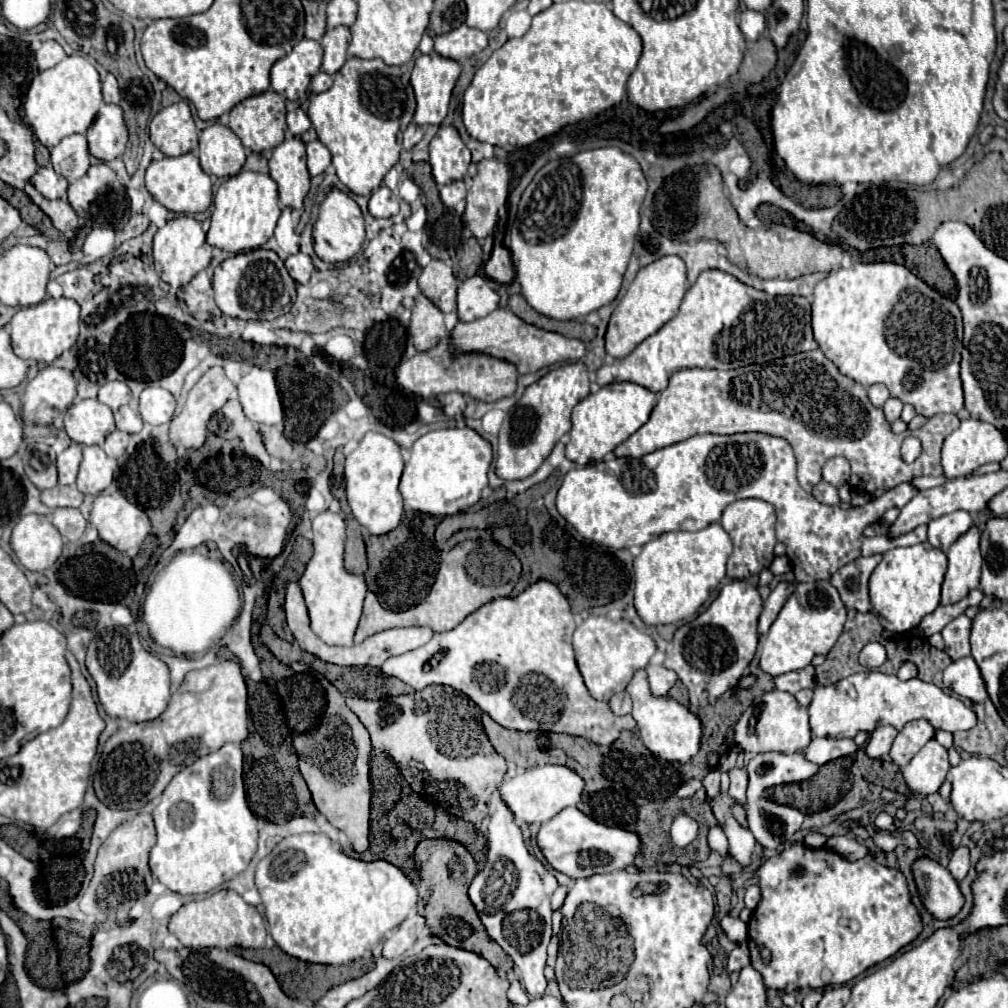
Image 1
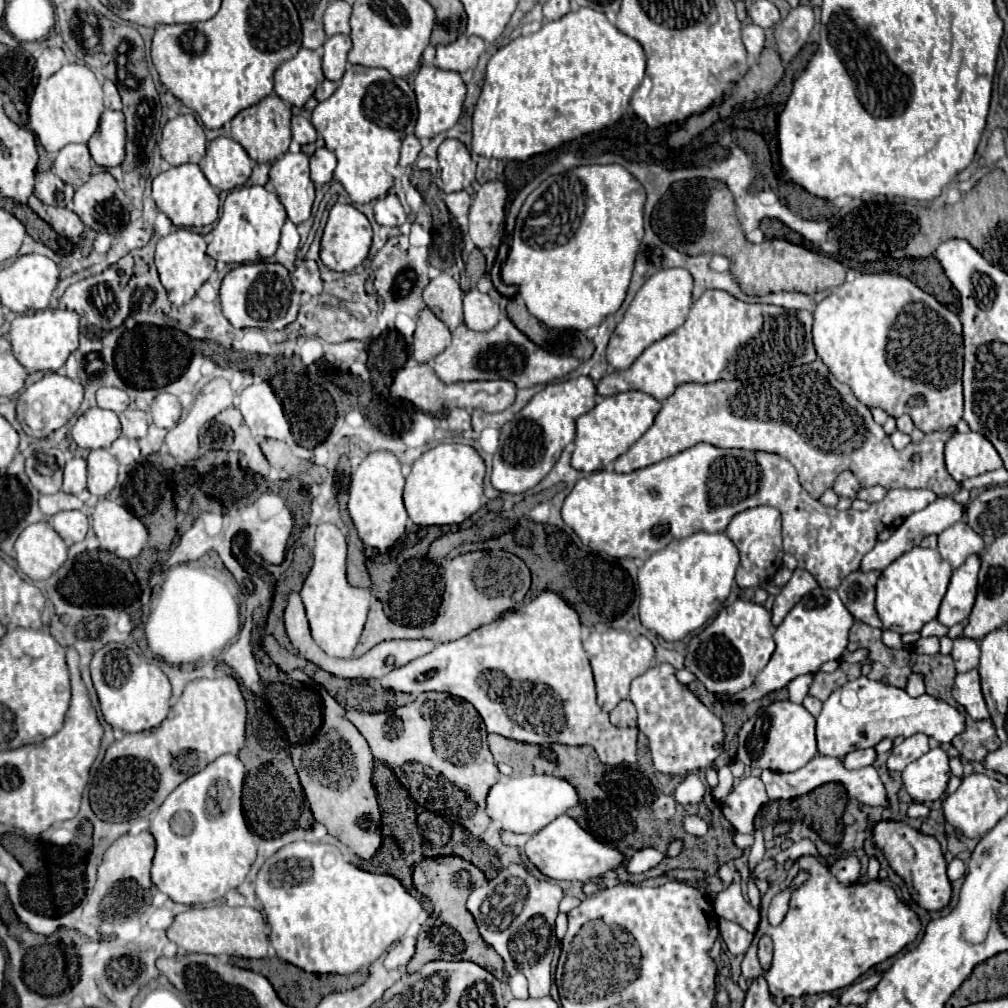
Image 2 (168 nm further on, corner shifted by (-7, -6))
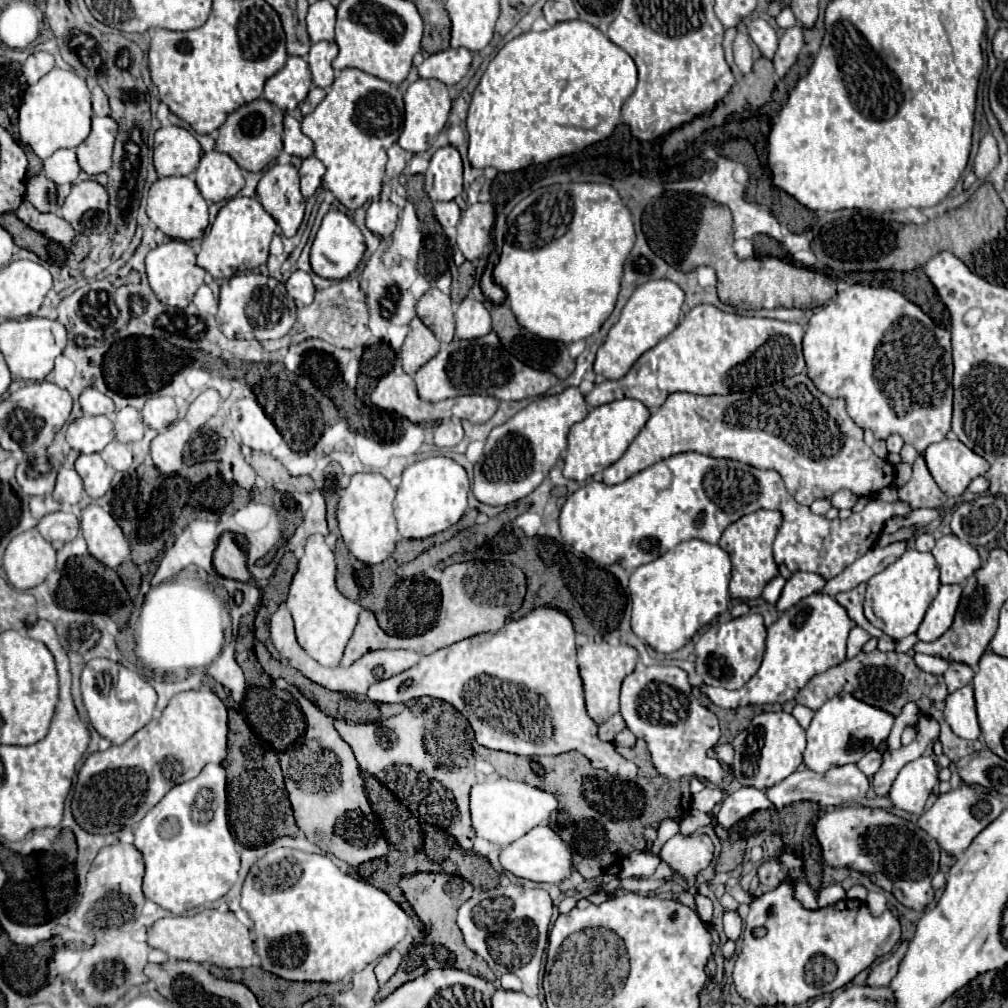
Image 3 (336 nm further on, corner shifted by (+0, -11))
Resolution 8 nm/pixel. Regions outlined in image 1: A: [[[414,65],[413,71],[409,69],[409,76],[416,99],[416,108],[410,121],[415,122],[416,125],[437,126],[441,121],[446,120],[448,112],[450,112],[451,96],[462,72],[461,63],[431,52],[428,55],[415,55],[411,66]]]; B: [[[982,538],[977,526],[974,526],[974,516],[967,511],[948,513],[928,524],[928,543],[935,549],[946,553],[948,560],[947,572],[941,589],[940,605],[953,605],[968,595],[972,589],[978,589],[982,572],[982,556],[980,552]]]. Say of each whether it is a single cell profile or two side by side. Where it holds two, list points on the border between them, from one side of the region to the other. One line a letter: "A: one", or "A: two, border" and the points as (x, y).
A: one
B: two, border (974, 526), (971, 526), (948, 549), (947, 553)

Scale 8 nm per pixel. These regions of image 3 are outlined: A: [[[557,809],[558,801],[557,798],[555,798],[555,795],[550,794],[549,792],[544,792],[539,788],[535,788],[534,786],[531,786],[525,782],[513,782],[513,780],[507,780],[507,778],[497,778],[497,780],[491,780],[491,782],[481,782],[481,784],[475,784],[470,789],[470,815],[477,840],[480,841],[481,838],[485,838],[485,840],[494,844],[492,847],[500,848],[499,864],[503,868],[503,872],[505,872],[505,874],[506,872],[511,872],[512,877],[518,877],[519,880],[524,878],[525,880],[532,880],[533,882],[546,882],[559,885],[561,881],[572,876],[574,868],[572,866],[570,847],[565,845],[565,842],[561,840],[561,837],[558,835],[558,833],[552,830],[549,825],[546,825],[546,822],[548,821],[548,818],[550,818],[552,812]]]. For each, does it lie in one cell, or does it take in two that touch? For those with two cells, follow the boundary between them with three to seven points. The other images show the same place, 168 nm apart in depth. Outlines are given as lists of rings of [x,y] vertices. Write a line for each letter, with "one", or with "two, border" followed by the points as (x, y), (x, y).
A: two, border (545, 823), (535, 825), (500, 848)

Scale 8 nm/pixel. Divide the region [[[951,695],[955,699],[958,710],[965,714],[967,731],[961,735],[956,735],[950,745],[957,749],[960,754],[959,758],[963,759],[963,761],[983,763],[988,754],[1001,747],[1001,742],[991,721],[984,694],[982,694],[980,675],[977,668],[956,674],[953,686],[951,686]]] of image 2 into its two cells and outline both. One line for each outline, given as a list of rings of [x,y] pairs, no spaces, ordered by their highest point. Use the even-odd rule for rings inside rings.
[[[977,668],[957,673],[951,686],[951,695],[956,705],[961,706],[974,720],[989,719],[990,713],[982,694],[980,675]]]
[[[957,705],[957,708],[965,714],[967,731],[961,735],[956,735],[950,745],[957,749],[960,754],[959,758],[963,761],[983,763],[988,754],[1001,747],[996,728],[994,728],[991,718],[974,720],[961,706]]]

